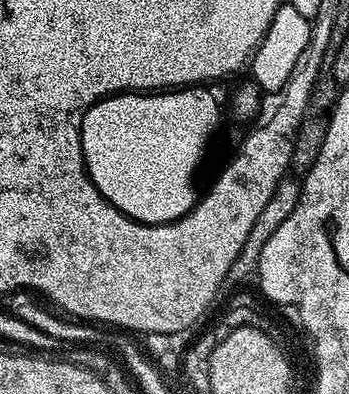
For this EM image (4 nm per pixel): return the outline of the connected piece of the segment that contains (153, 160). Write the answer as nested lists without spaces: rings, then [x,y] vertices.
[[[173,87],[168,91],[126,91],[114,93],[111,97],[103,97],[90,105],[83,115],[81,124],[81,137],[79,144],[85,156],[85,169],[89,172],[90,179],[95,183],[95,187],[115,208],[121,213],[125,213],[133,221],[139,221],[142,225],[167,225],[170,221],[177,221],[181,217],[187,216],[192,211],[193,206],[199,200],[197,185],[193,180],[197,177],[197,168],[201,165],[201,160],[205,157],[205,152],[209,149],[209,139],[216,135],[217,128],[221,125],[221,109],[217,106],[217,97],[209,87]]]

